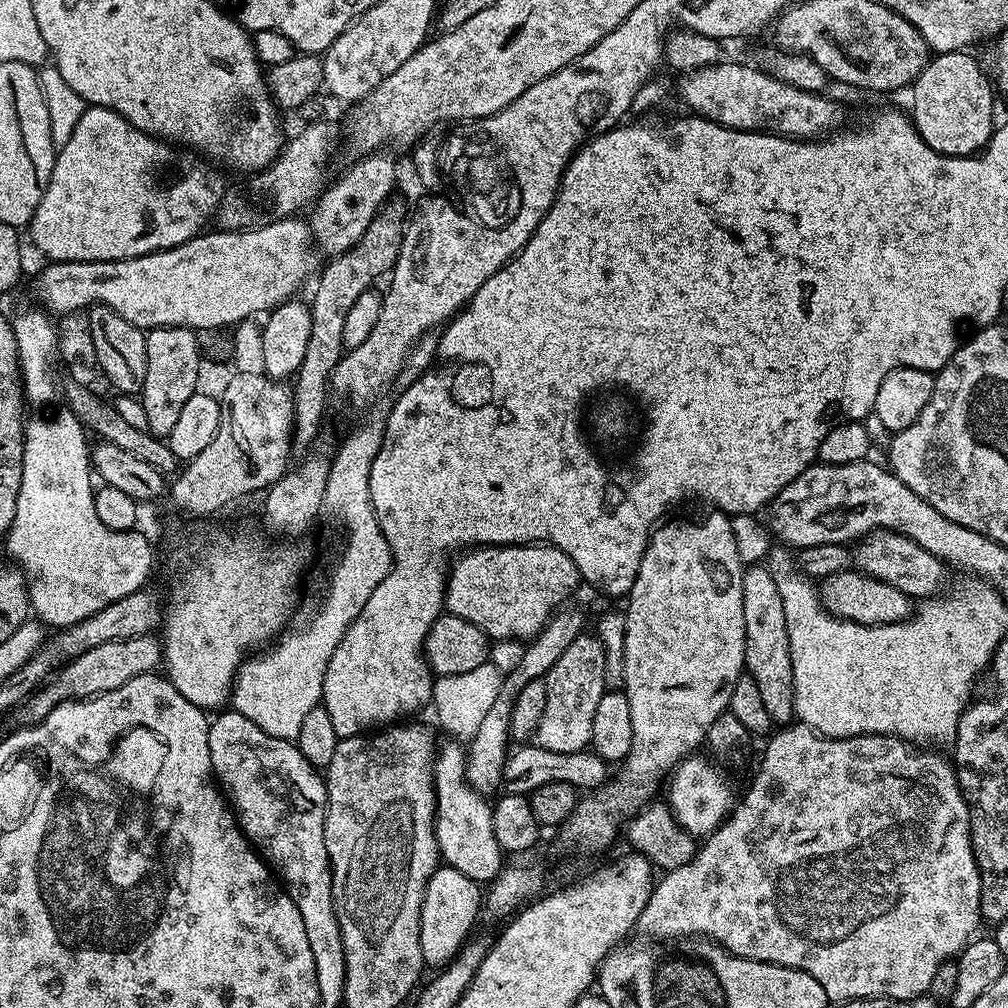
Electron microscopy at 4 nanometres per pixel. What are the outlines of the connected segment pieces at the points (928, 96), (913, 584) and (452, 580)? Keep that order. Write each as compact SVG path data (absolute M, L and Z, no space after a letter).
M957 50L933 55L928 65L918 74L918 78L910 86L912 92L912 109L910 115L912 124L918 134L940 156L975 156L987 148L992 137L992 96L994 100L994 84L984 73L984 68L971 56L971 51Z
M881 530L868 533L855 545L854 556L855 567L862 570L864 575L890 582L890 586L898 586L898 590L910 598L931 598L945 591L946 565L930 554L930 550L922 550L918 542L897 532Z
M547 542L476 546L461 556L464 557L457 564L455 561L447 573L444 607L451 615L466 618L466 622L474 622L474 626L481 628L493 641L531 641L533 636L543 630L553 612L567 601L564 599L582 584L575 562L565 552Z

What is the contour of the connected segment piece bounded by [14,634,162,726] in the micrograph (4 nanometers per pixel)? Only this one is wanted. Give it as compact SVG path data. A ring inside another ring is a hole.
M155 635L139 636L129 640L115 640L114 642L102 642L102 646L94 646L94 650L86 650L86 654L74 657L67 661L45 683L36 688L26 700L15 709L16 724L20 726L31 726L54 710L56 704L63 700L75 700L96 695L97 692L109 692L118 690L130 678L141 676L153 671L162 660L162 644ZM156 639L156 640L155 640Z

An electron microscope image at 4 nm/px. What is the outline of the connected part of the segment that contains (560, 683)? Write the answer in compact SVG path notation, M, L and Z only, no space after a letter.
M581 634L574 638L566 654L562 654L562 658L554 662L546 677L548 705L546 714L542 714L542 722L538 722L534 737L534 743L538 747L559 752L582 752L591 745L594 709L606 691L605 670L606 654L598 636Z

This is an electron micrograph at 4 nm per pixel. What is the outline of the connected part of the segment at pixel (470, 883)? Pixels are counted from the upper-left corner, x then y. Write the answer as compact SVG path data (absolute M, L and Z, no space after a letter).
M447 866L437 867L436 872L426 882L426 892L422 898L420 911L420 945L425 965L448 964L473 935L472 926L481 914L481 885L477 881L466 878L466 874L458 870Z

